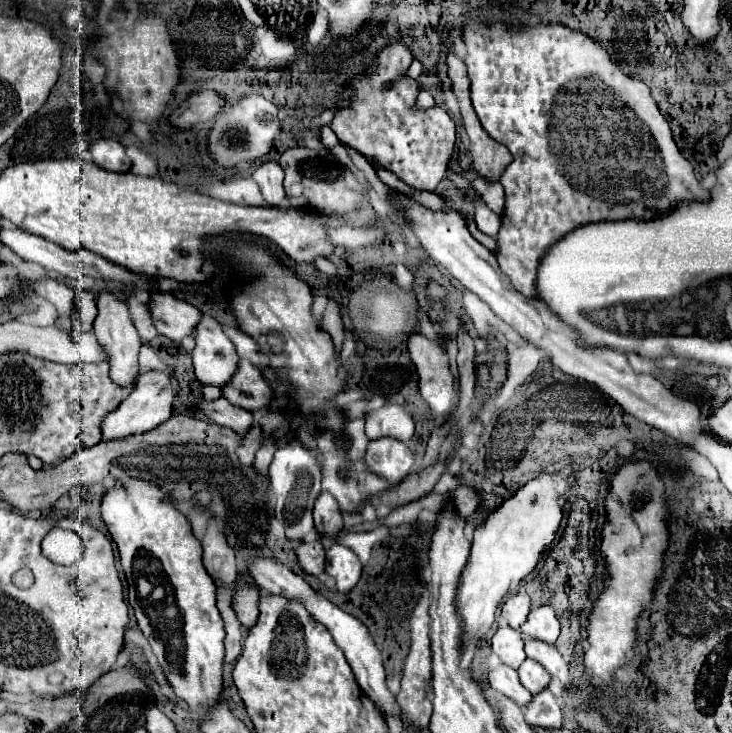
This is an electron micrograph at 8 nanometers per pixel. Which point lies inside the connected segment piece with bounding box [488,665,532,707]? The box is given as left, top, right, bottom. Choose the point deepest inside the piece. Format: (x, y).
(503, 679)

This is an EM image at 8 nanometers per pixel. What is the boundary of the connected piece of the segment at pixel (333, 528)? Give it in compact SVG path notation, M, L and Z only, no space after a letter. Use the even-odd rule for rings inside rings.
M322 493L314 505L314 529L328 541L336 541L338 533L344 529L338 501L330 493Z

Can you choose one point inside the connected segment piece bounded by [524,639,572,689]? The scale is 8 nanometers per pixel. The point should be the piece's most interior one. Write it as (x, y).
(547, 655)

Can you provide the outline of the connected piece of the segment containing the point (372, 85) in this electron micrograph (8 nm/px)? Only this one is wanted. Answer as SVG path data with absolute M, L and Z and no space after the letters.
M390 41L388 45L384 45L372 57L366 73L350 81L350 85L338 95L330 129L338 135L342 143L362 153L368 159L368 163L392 171L398 179L402 179L404 183L408 183L418 191L434 191L450 165L450 159L454 153L454 141L456 141L456 125L442 107L416 109L416 97L418 97L420 85L418 81L406 77L406 71L412 61L414 61L414 55L410 47L406 47L402 41Z

